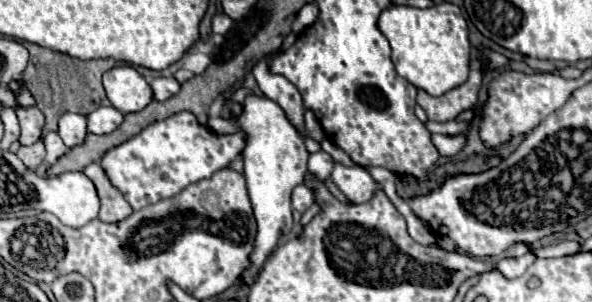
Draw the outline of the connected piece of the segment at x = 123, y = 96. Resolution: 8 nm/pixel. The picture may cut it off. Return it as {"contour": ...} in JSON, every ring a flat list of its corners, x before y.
{"contour":[[115,66,103,74,103,86,111,104,123,114,139,112,153,100,147,80,131,66]]}

